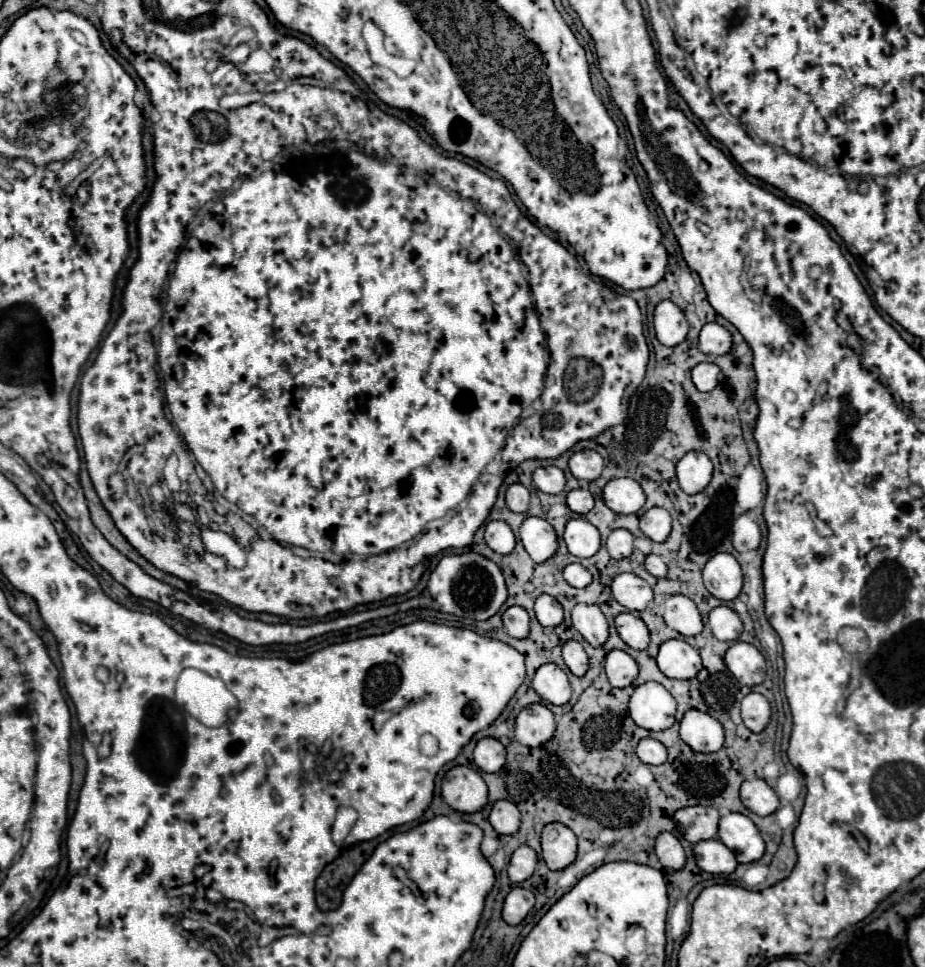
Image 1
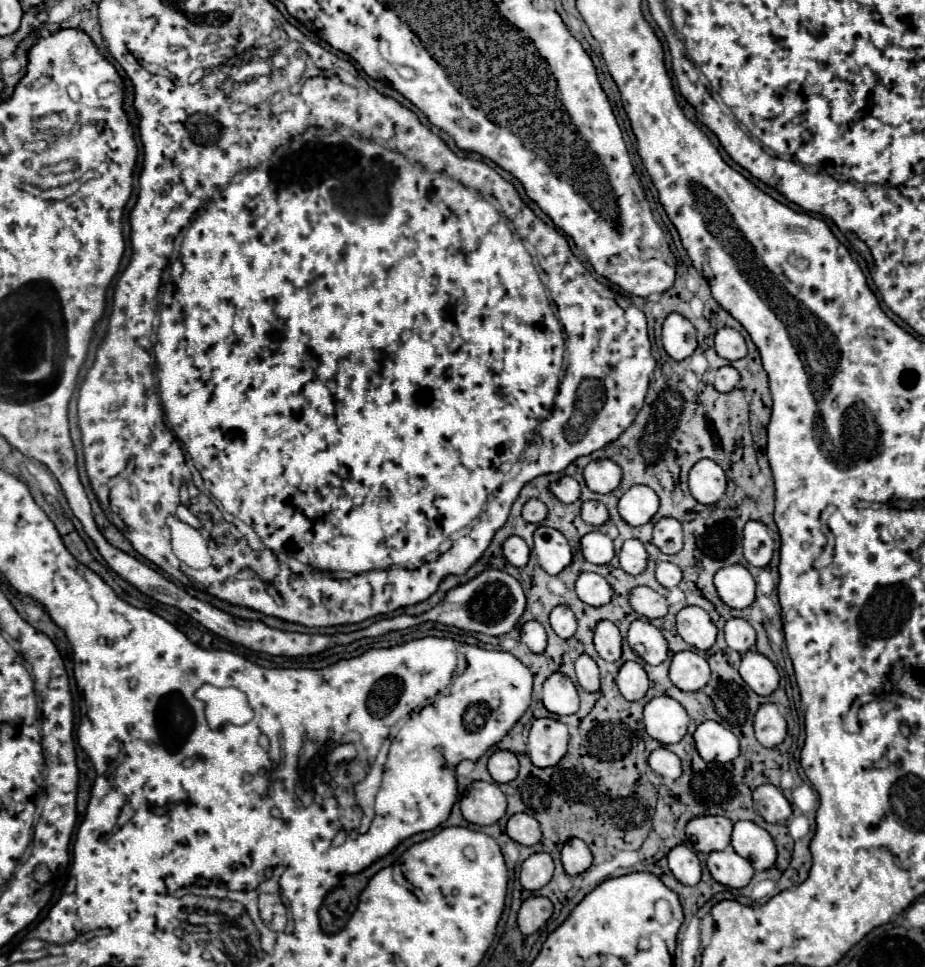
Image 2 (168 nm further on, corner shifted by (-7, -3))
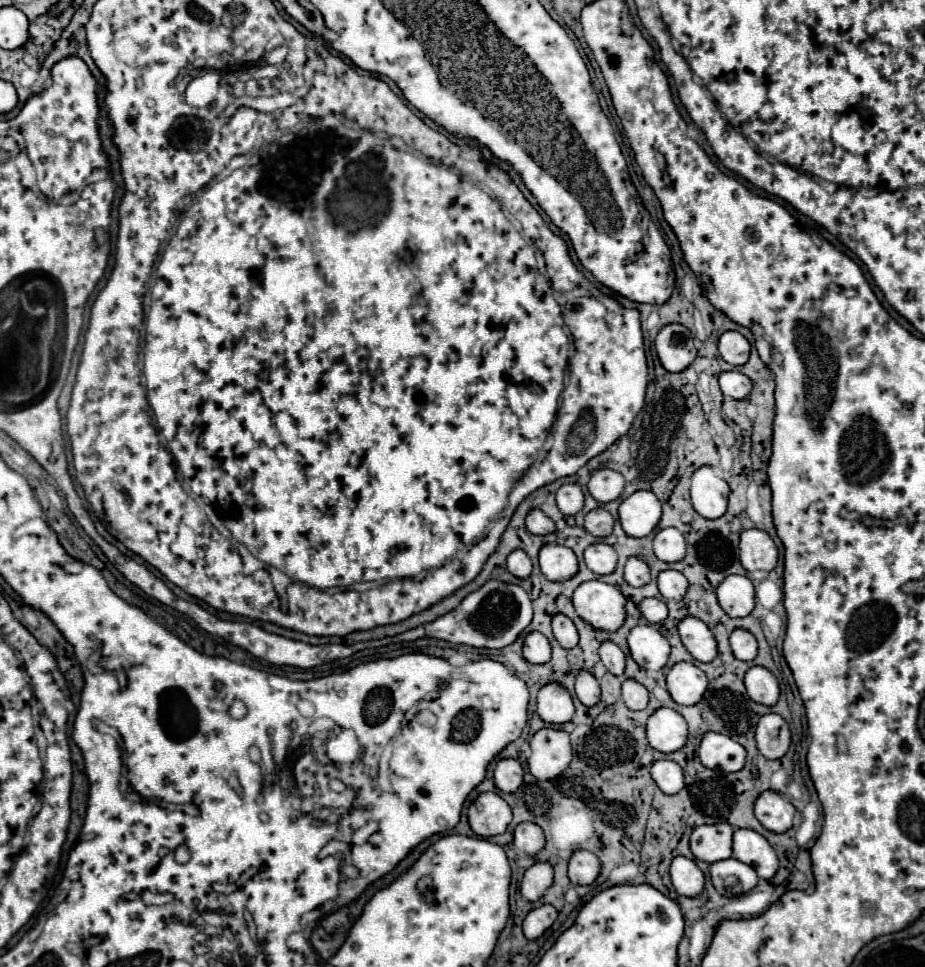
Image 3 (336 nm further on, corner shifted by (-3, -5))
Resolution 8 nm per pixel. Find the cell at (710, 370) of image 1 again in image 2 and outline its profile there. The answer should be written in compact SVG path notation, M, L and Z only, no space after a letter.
M720 367L714 375L714 387L720 391L720 393L730 393L740 381L740 373L734 369L734 367Z

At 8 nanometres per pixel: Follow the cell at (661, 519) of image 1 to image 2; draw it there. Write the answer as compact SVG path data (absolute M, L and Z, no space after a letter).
M660 519L654 525L654 545L666 553L674 555L682 549L682 525L676 519Z

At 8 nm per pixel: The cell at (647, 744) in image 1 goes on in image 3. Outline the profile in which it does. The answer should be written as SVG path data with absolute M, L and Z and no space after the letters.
M668 759L656 761L652 765L652 779L668 795L674 795L684 787L684 777L682 777L680 765L674 761L668 761Z

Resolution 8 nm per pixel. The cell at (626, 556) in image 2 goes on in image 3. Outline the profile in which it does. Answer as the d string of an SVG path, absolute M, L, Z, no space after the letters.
M628 557L626 565L624 565L624 579L632 587L642 587L650 581L650 569L640 557Z

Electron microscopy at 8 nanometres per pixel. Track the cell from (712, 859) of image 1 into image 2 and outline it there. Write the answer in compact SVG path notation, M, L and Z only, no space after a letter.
M724 849L724 851L714 851L708 855L708 871L712 877L732 889L742 889L750 883L752 875L756 873L754 867L750 865L748 859L740 857L734 849Z

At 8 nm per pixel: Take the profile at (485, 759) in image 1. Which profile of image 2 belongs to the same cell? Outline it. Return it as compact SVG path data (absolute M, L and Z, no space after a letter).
M496 751L488 761L488 771L496 783L510 783L518 777L518 759L510 751Z

